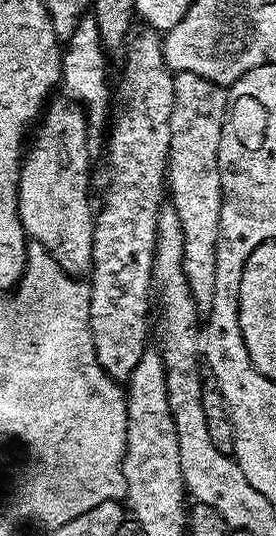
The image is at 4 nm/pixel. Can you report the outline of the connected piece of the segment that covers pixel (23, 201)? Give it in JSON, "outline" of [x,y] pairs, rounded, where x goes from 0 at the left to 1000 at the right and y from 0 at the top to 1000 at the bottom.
{"outline":[[[207,185],[163,207],[163,216],[149,222],[149,231],[134,237],[134,246],[116,246],[112,265],[101,269],[98,280],[83,289],[76,308],[76,330],[62,338],[62,403],[76,409],[76,422],[91,427],[91,437],[116,451],[149,453],[167,463],[178,476],[199,483],[225,504],[246,513],[268,517],[290,515],[290,506],[319,507],[337,487],[337,418],[344,414],[341,388],[322,388],[322,276],[330,265],[312,252],[312,220],[308,209],[290,198],[268,196],[261,190]]]}

